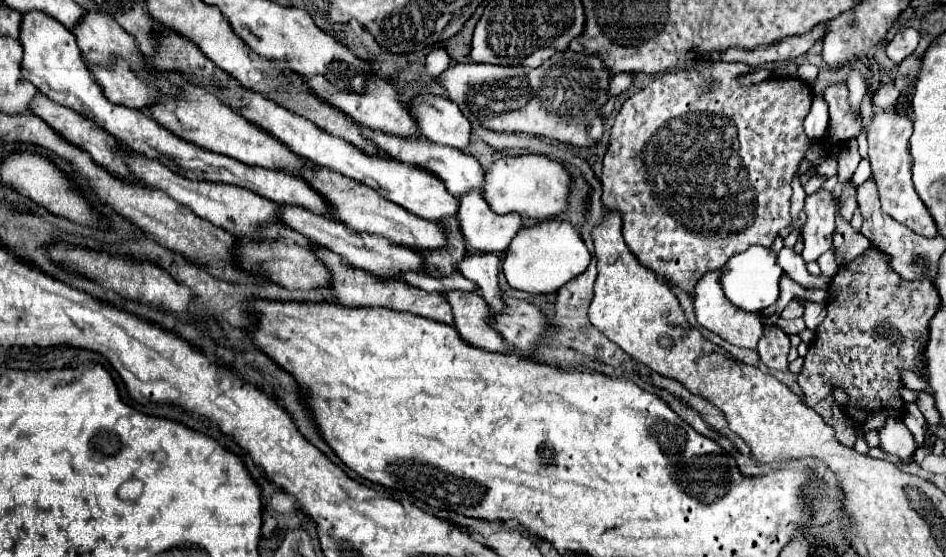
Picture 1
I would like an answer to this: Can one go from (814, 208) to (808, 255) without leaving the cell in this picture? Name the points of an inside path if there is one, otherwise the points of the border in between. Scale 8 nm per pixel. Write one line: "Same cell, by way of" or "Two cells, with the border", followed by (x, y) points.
Same cell, by way of (808, 237)

